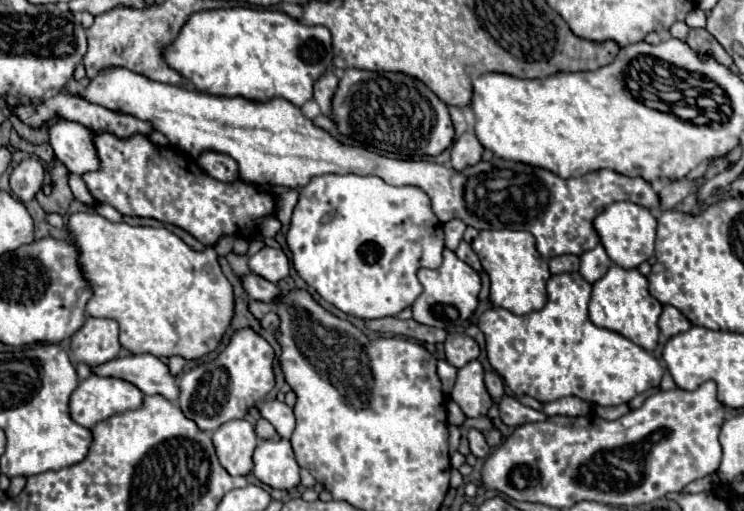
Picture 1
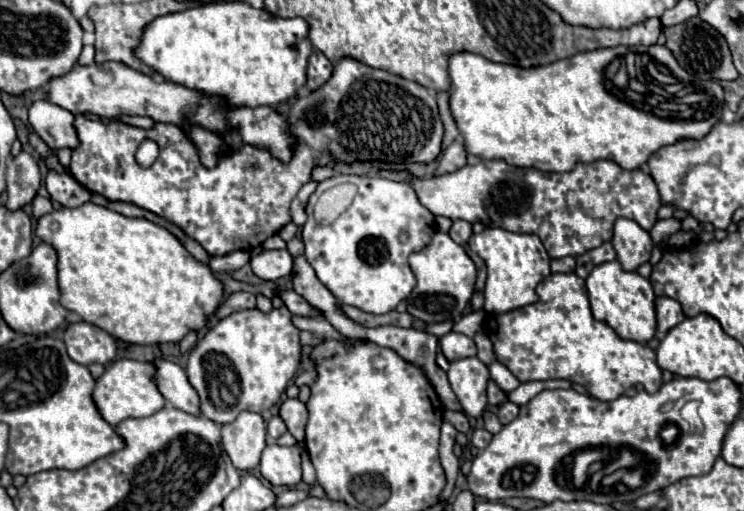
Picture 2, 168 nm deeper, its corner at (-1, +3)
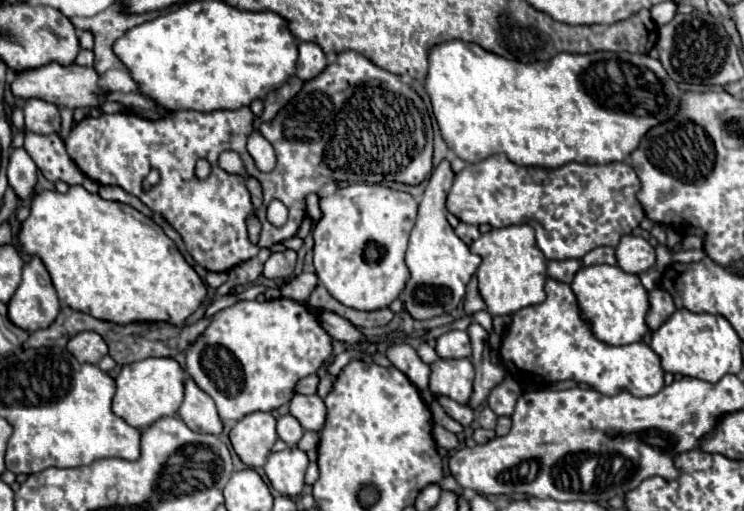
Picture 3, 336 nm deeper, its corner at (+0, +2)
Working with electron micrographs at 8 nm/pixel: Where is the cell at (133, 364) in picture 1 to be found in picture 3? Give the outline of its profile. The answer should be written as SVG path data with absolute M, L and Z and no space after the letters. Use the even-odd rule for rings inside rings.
M186 377L186 397L178 409L178 415L192 431L212 435L220 435L224 431L224 423L218 417L212 397L208 397L190 377Z

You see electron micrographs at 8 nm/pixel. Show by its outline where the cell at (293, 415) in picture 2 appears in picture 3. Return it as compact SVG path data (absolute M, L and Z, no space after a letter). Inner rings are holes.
M296 393L290 401L290 415L294 415L300 425L308 431L322 431L326 423L326 405L318 395L300 395Z

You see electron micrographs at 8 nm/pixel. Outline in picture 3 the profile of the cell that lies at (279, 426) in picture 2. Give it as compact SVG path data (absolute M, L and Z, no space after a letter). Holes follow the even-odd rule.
M284 415L284 417L278 419L278 437L282 441L286 441L288 445L298 445L298 441L302 439L302 435L304 435L304 429L298 423L296 417Z

